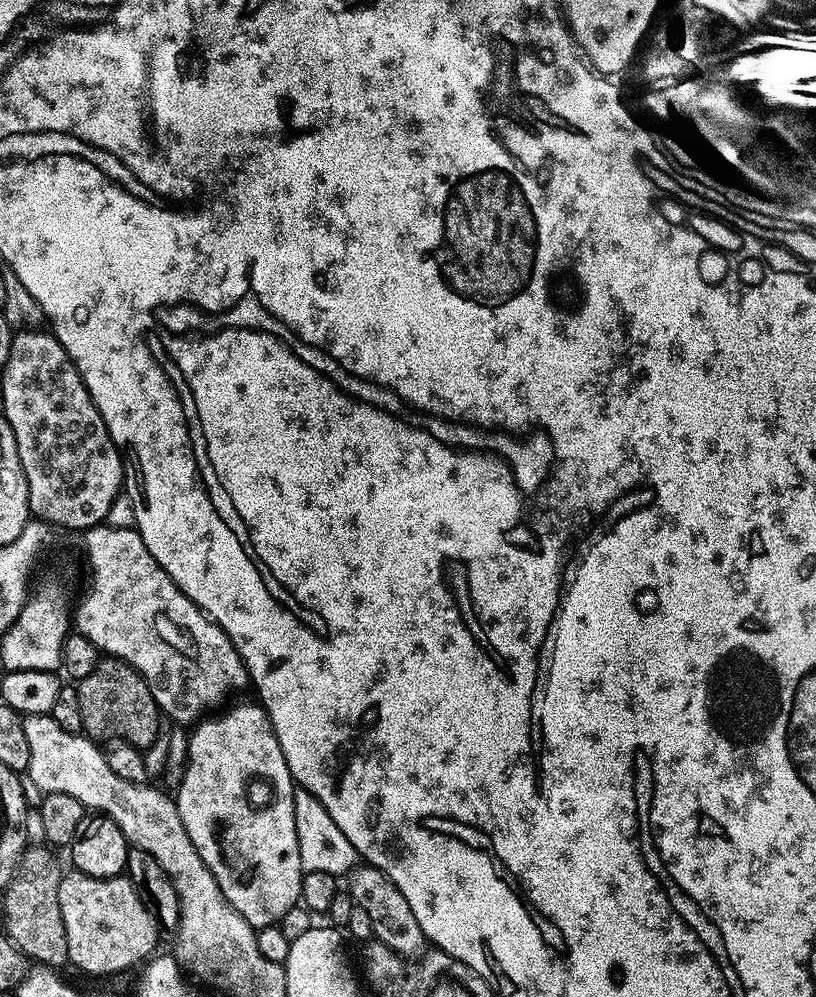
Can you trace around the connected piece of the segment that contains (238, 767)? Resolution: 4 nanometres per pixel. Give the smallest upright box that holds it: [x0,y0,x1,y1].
[174,702,305,930]

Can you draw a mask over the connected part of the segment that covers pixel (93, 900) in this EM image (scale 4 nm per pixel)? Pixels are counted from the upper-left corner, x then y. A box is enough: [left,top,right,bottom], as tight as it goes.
[58,870,162,976]

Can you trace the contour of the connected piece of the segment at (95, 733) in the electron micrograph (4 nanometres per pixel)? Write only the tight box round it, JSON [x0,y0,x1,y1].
[75,658,162,749]

